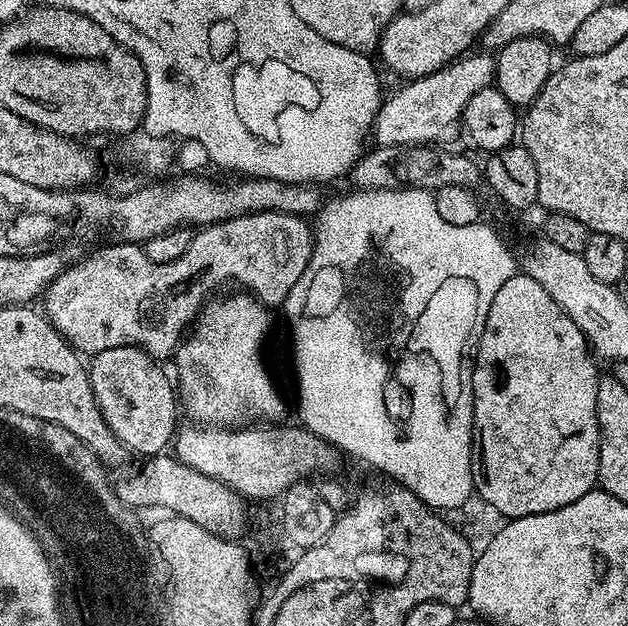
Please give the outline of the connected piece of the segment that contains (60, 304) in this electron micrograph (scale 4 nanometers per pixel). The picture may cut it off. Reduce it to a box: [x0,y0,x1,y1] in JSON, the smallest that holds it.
[42,212,313,358]

